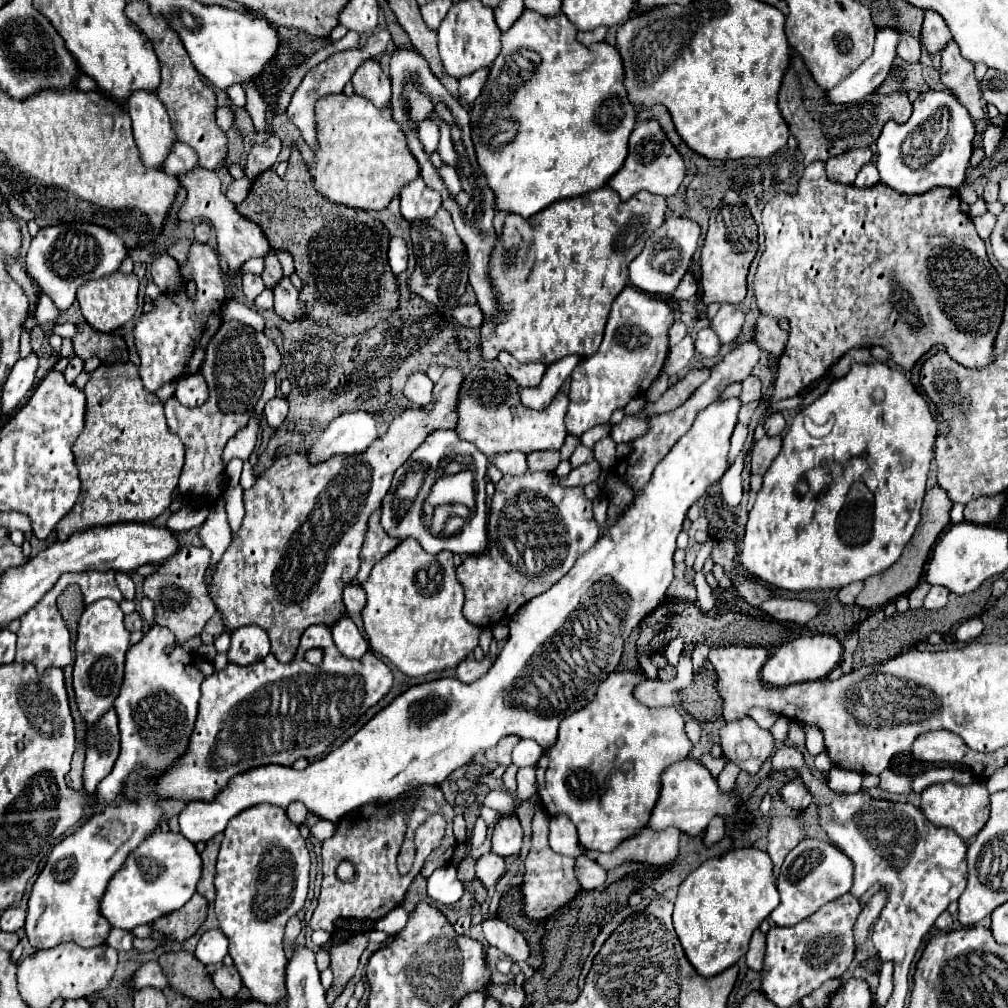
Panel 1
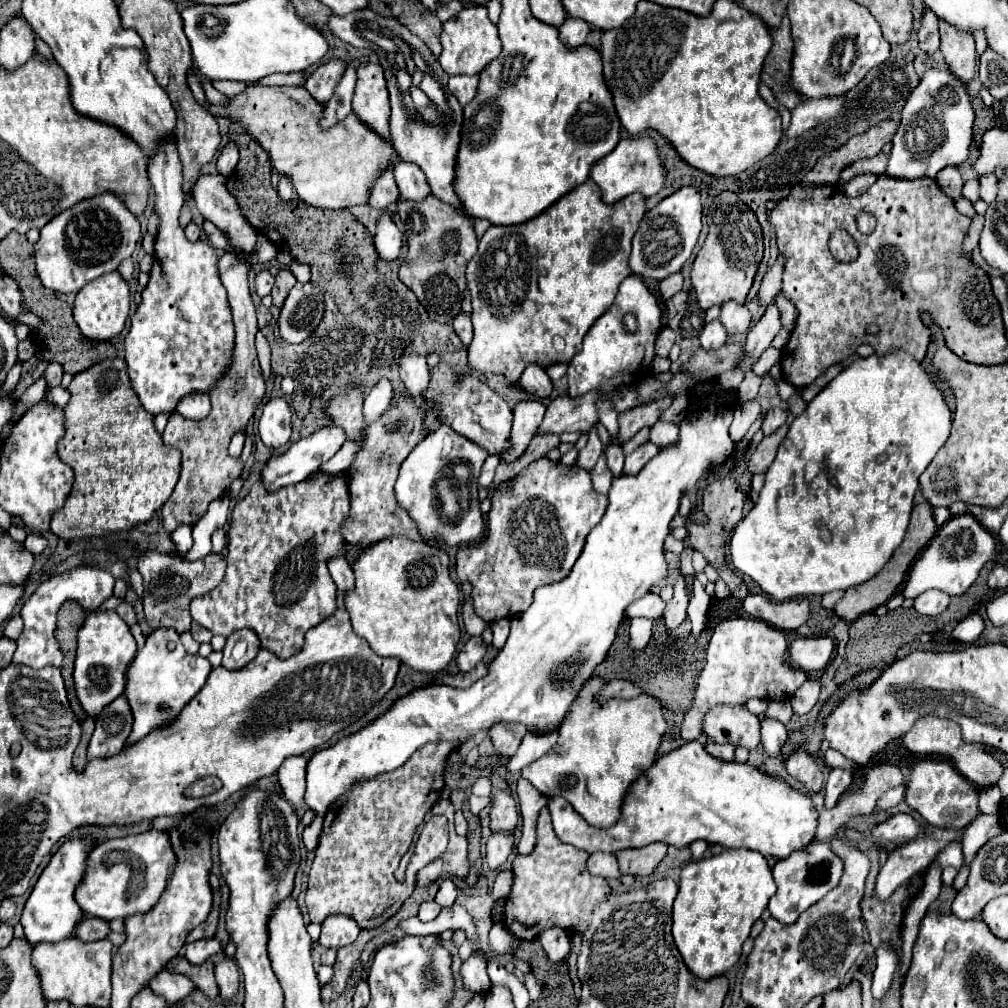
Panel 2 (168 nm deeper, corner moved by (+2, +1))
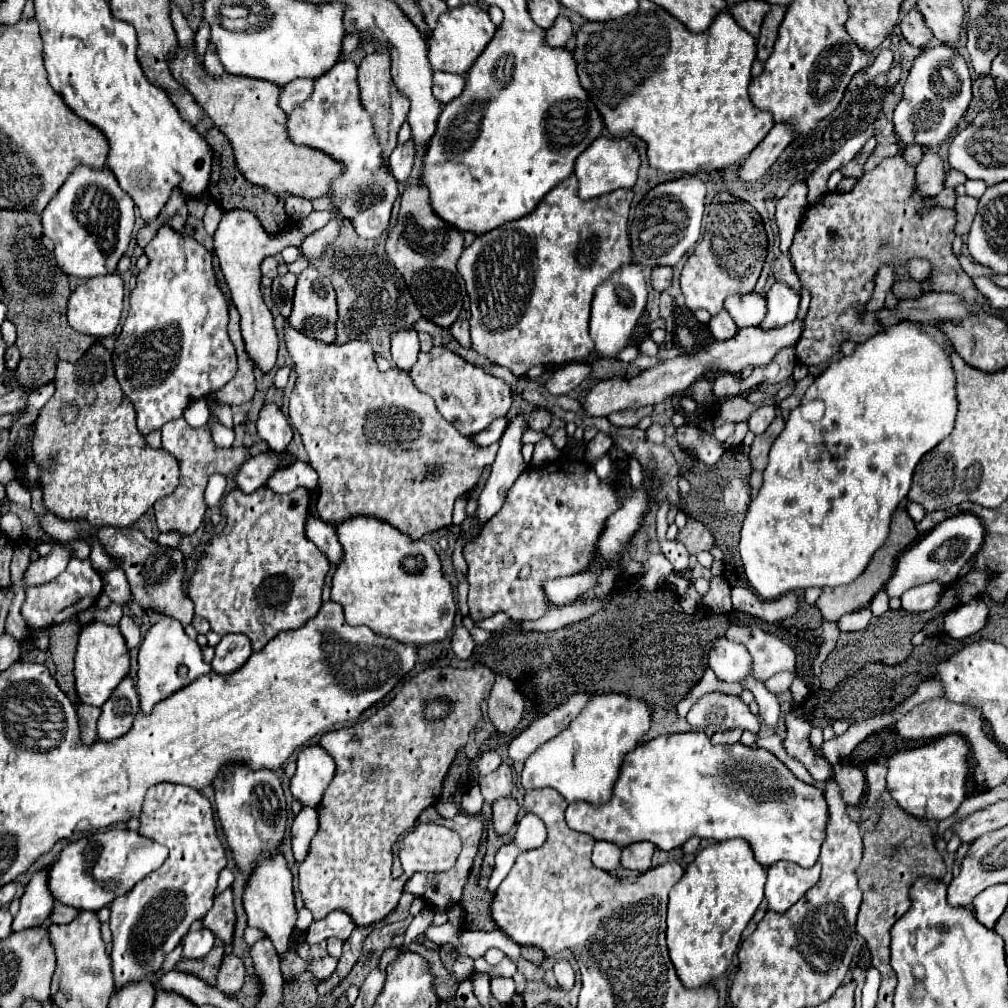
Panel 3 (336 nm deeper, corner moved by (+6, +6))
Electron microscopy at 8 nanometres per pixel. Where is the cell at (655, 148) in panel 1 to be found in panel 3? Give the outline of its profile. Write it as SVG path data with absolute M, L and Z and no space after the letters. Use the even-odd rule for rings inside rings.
M600 136L576 160L574 174L578 176L578 182L580 182L578 196L582 200L592 200L592 198L610 194L618 188L632 188L638 178L638 170L640 170L640 154L634 144L626 140L614 140L614 138Z

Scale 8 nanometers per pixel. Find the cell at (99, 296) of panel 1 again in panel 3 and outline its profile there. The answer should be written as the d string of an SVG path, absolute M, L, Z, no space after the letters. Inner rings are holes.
M116 272L82 282L68 300L68 324L80 334L90 334L96 338L114 334L122 314L122 296L124 296L124 286L120 274Z

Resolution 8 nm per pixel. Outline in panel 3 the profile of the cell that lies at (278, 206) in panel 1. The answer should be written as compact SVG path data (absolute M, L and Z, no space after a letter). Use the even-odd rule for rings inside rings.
M210 128L206 132L206 142L210 144L210 148L214 150L214 162L212 162L212 176L210 176L210 184L208 184L208 194L210 198L224 210L230 210L230 208L244 208L244 210L250 210L254 212L264 230L268 234L282 234L288 230L288 214L284 210L284 200L256 184L250 184L242 172L238 170L236 162L234 162L234 152L232 152L232 144L230 140L218 130L218 128Z

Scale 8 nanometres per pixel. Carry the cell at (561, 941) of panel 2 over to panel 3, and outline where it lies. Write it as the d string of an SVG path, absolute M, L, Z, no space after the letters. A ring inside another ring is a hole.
M566 960L556 962L552 972L554 972L554 976L556 976L556 980L558 980L558 984L562 988L572 988L574 986L574 970L572 970L572 966Z

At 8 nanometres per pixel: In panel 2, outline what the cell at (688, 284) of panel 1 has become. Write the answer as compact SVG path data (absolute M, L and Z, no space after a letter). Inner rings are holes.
M676 273L672 277L666 277L664 281L660 281L660 295L662 299L670 299L672 295L680 293L682 289L682 273Z

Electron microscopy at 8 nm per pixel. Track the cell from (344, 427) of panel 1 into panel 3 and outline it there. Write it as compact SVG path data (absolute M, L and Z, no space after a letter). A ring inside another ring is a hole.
M266 450L266 452L260 452L258 456L250 458L246 464L242 464L240 472L236 472L238 488L244 490L244 492L254 492L254 490L266 486L268 478L276 470L288 466L290 458L294 458L294 454L290 450L282 450L282 452Z

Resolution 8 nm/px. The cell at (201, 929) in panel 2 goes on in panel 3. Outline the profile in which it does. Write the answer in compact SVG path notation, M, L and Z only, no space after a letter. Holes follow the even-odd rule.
M226 888L220 892L214 900L212 910L202 918L204 928L208 928L214 936L218 936L224 944L232 942L232 932L234 932L234 906L232 906L232 890Z

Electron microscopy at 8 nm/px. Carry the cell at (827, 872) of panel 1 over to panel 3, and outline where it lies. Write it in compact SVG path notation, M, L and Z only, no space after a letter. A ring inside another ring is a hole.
M776 862L768 868L768 882L766 882L766 900L768 910L786 912L794 906L806 890L810 890L820 878L820 864L812 868L800 868L788 862Z

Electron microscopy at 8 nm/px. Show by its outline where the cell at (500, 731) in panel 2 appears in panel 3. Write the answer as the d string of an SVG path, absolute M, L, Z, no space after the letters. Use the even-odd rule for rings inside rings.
M496 676L496 682L488 698L488 716L494 728L500 734L512 732L522 718L522 710L524 710L524 700L516 684L508 676Z

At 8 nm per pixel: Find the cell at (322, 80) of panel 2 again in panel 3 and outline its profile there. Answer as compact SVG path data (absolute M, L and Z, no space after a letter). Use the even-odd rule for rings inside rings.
M296 78L296 80L292 80L282 90L280 108L284 108L286 112L292 112L296 106L300 106L304 100L310 98L312 88L314 88L314 80L310 80L310 78Z

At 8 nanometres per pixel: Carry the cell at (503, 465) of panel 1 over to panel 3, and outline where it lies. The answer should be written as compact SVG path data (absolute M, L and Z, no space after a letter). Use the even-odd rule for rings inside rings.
M434 346L430 352L420 354L416 366L410 370L410 376L414 386L420 392L430 394L438 412L464 436L482 432L490 422L504 418L512 404L512 390L508 384L494 378L484 368L462 360L448 348Z

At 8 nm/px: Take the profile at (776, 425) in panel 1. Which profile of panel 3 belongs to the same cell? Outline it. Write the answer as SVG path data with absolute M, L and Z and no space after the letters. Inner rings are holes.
M762 406L750 416L748 426L754 434L762 434L762 432L766 432L766 428L774 420L774 416L776 416L776 406Z

